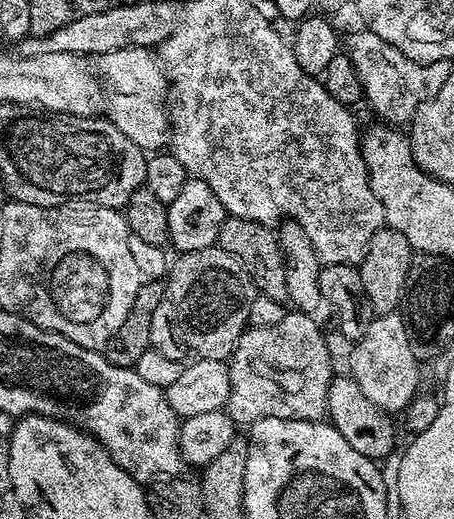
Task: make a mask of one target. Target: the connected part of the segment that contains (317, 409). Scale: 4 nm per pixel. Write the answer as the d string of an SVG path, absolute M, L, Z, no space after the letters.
M288 312L278 324L249 325L228 362L230 396L226 412L237 424L251 424L258 420L306 420L319 422L328 412L328 393L334 377L330 364L330 352L326 352L326 334L320 331L317 319L310 314Z

